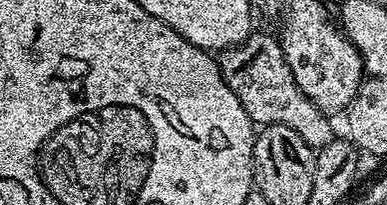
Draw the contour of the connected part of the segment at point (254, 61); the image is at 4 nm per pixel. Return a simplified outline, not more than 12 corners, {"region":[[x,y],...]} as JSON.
{"region":[[252,31],[217,59],[252,124],[314,150],[332,117],[301,94],[283,45]]}

